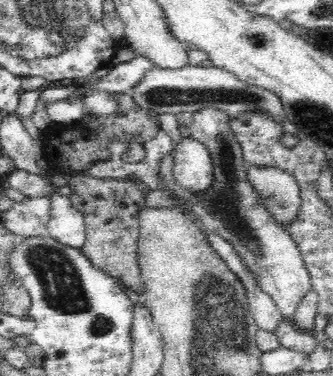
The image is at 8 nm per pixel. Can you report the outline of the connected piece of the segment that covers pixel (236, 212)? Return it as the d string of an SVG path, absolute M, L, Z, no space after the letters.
M206 108L194 112L193 120L190 137L201 141L207 147L214 163L216 180L212 188L200 198L195 198L187 190L183 190L174 180L172 149L170 154L164 155L159 160L162 188L149 190L144 195L145 205L147 208L162 209L168 207L174 199L184 199L186 207L200 217L208 229L218 231L226 241L236 247L236 251L242 255L244 265L248 266L250 272L260 281L260 289L274 299L280 315L286 320L294 318L304 293L313 286L297 244L290 233L285 233L275 224L266 209L253 204L256 196L252 186L247 184L245 179L246 162L243 160L243 150L228 127L228 122L232 118L222 110Z

